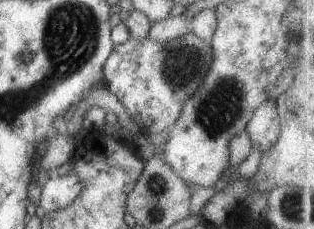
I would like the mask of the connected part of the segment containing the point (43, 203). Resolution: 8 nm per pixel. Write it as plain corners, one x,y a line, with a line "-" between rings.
52,173
51,178
42,187
39,206
47,212
58,211
69,207
77,195
83,191
83,181
72,173
65,177
59,177

